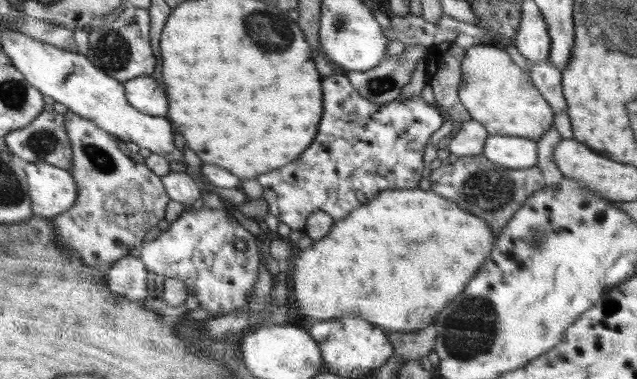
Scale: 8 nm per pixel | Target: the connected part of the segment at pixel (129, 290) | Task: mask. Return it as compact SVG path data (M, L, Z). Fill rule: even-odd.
M127 254L107 271L107 287L122 300L144 301L148 298L148 272L142 259Z

